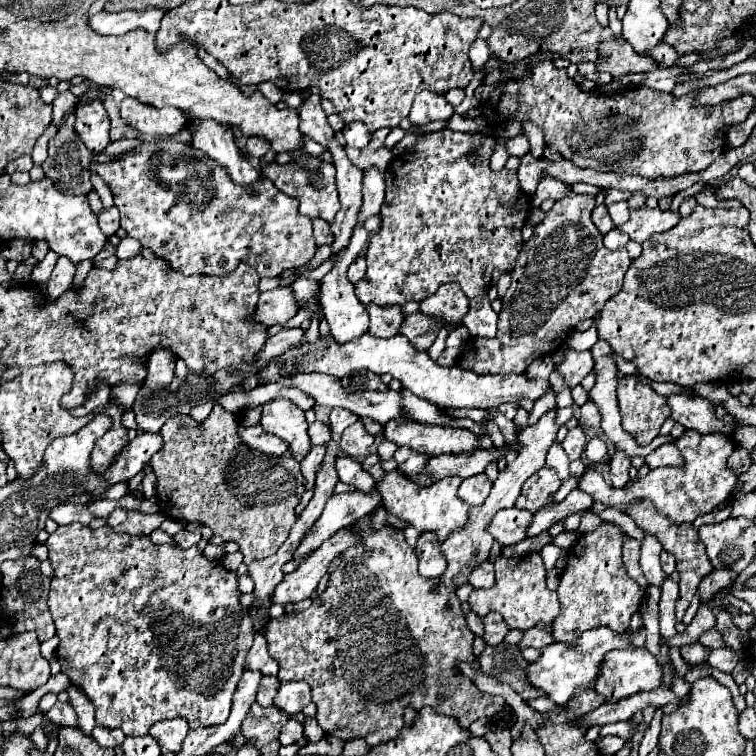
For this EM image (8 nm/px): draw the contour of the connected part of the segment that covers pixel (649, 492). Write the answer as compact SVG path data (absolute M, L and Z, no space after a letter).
M686 430L674 444L686 458L686 466L682 466L682 468L672 468L672 466L654 468L644 478L636 480L630 488L614 488L608 482L604 482L604 478L596 470L586 468L578 480L578 488L582 492L590 494L594 500L602 502L604 506L612 506L616 510L620 510L624 504L630 504L634 498L648 498L672 522L676 522L676 524L688 522L690 524L696 520L696 516L708 514L718 504L730 500L730 494L732 494L738 478L734 476L734 472L730 472L726 468L726 460L736 446L724 434L702 436L694 430Z

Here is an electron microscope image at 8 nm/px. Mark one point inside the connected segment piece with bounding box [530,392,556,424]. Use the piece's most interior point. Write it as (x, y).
(547, 402)

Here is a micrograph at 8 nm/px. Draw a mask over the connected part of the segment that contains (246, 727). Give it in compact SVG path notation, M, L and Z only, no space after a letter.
M254 702L254 708L250 708L250 716L242 722L242 736L246 740L254 740L256 748L262 748L270 740L276 740L280 734L280 728L288 722L286 712L282 712L276 706L260 706Z

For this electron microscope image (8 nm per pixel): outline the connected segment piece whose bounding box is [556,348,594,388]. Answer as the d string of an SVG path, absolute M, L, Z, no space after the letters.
M564 348L564 360L556 368L564 374L566 384L574 388L594 368L594 360L590 352L574 352L570 348Z

